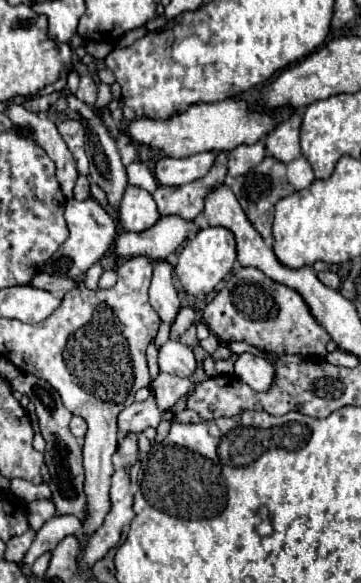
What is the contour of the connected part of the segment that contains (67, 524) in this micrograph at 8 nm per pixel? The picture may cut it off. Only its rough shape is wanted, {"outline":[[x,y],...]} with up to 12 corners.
{"outline":[[55,516],[37,530],[37,538],[23,558],[29,566],[83,524],[71,516]]}

